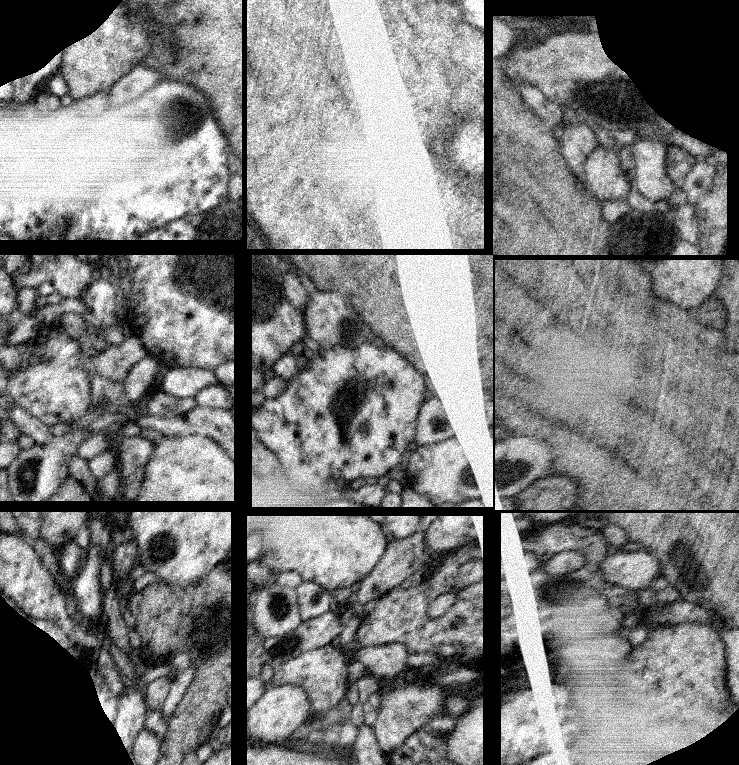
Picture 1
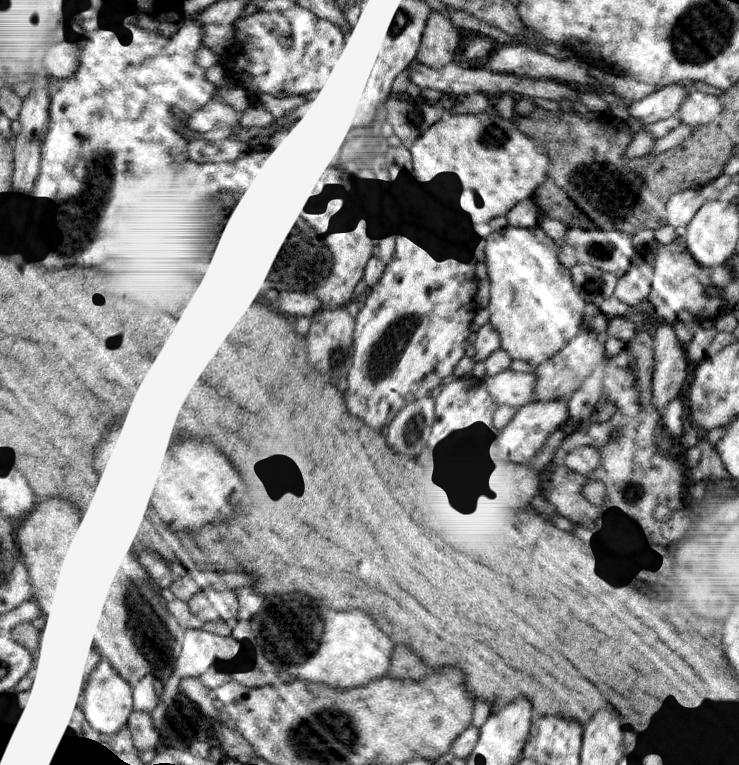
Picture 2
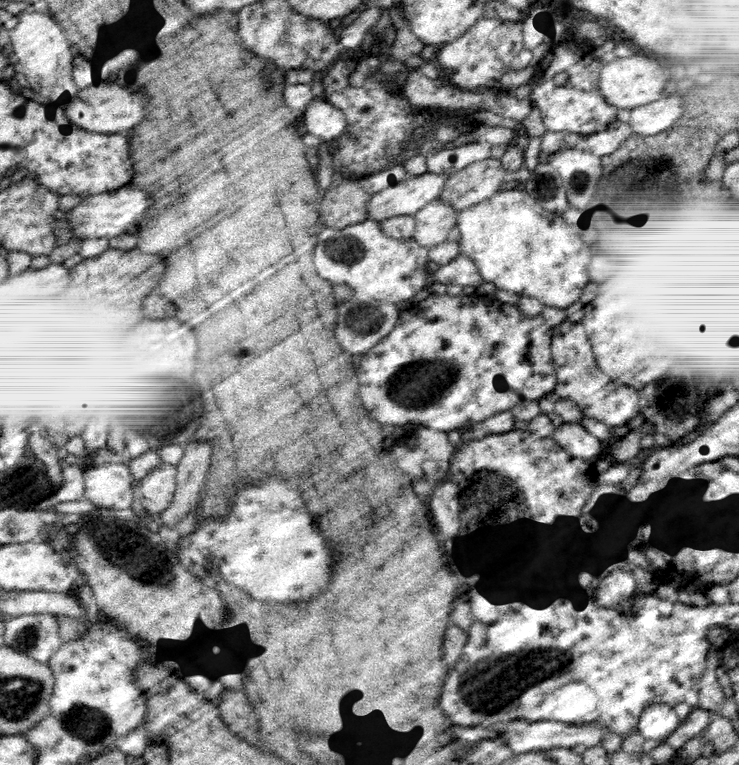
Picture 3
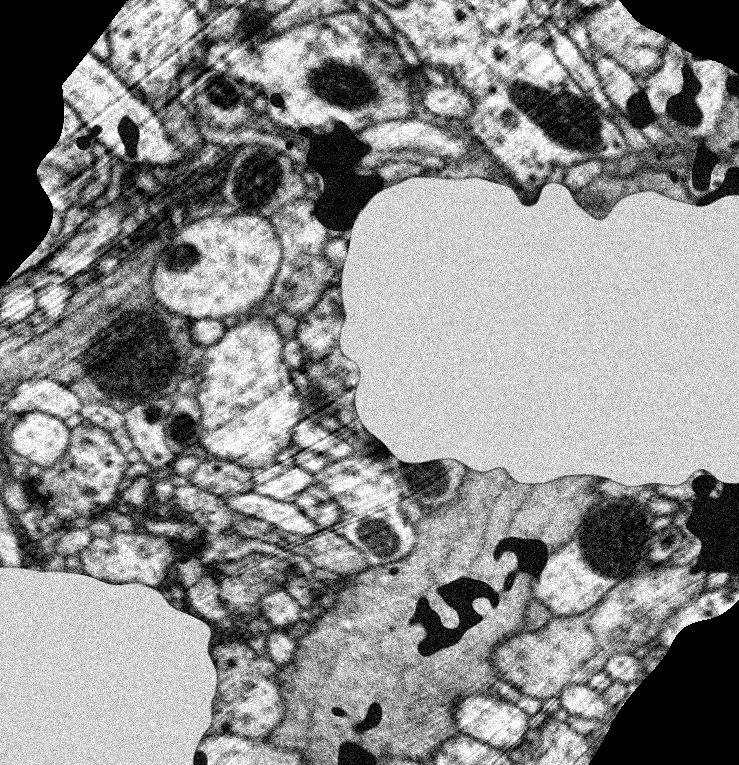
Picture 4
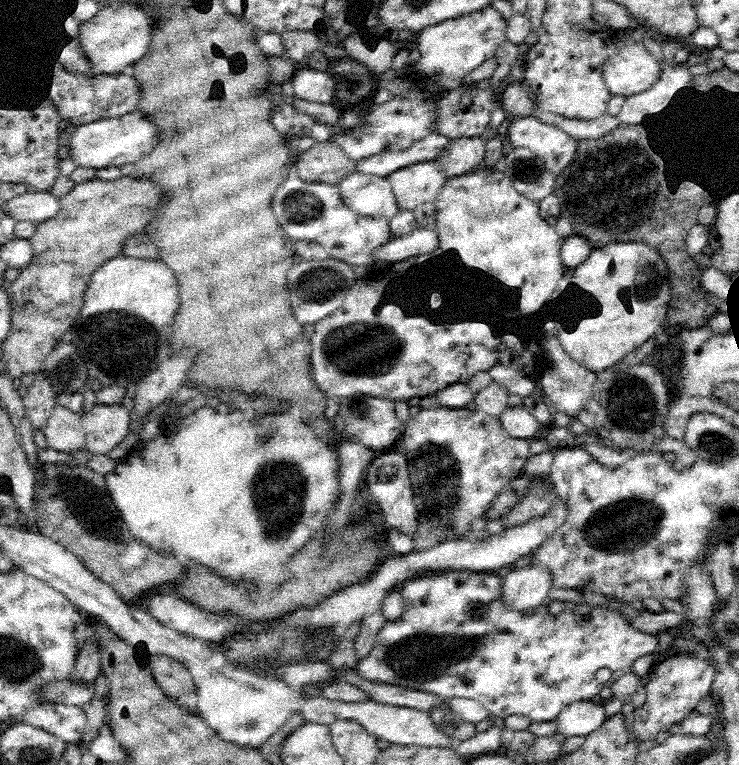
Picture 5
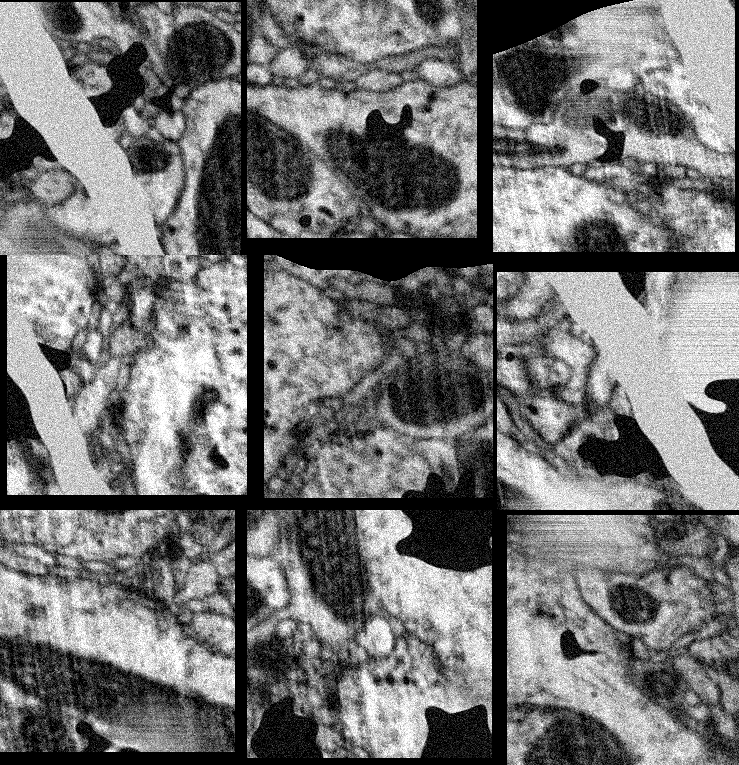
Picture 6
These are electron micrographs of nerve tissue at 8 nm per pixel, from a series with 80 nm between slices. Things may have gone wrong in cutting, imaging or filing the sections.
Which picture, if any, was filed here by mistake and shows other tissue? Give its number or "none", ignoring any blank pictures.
6

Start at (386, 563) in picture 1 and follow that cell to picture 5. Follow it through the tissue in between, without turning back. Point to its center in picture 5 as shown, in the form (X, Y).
(461, 157)

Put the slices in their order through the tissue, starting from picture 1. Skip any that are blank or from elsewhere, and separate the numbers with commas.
1, 2, 3, 4, 5

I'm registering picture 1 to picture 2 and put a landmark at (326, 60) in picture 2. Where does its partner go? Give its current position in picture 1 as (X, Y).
(65, 399)

